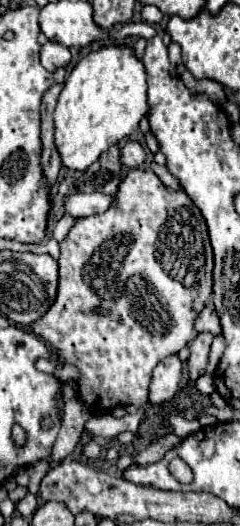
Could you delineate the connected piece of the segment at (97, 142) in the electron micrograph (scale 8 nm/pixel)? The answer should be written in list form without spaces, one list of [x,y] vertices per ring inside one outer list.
[[[105,47],[87,55],[65,81],[55,107],[55,147],[61,165],[85,171],[105,149],[131,135],[149,113],[143,63],[129,47]]]

